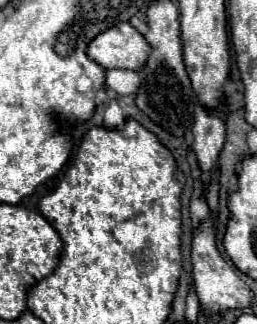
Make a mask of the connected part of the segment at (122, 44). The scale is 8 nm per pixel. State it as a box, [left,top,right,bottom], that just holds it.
[88,23,150,71]

